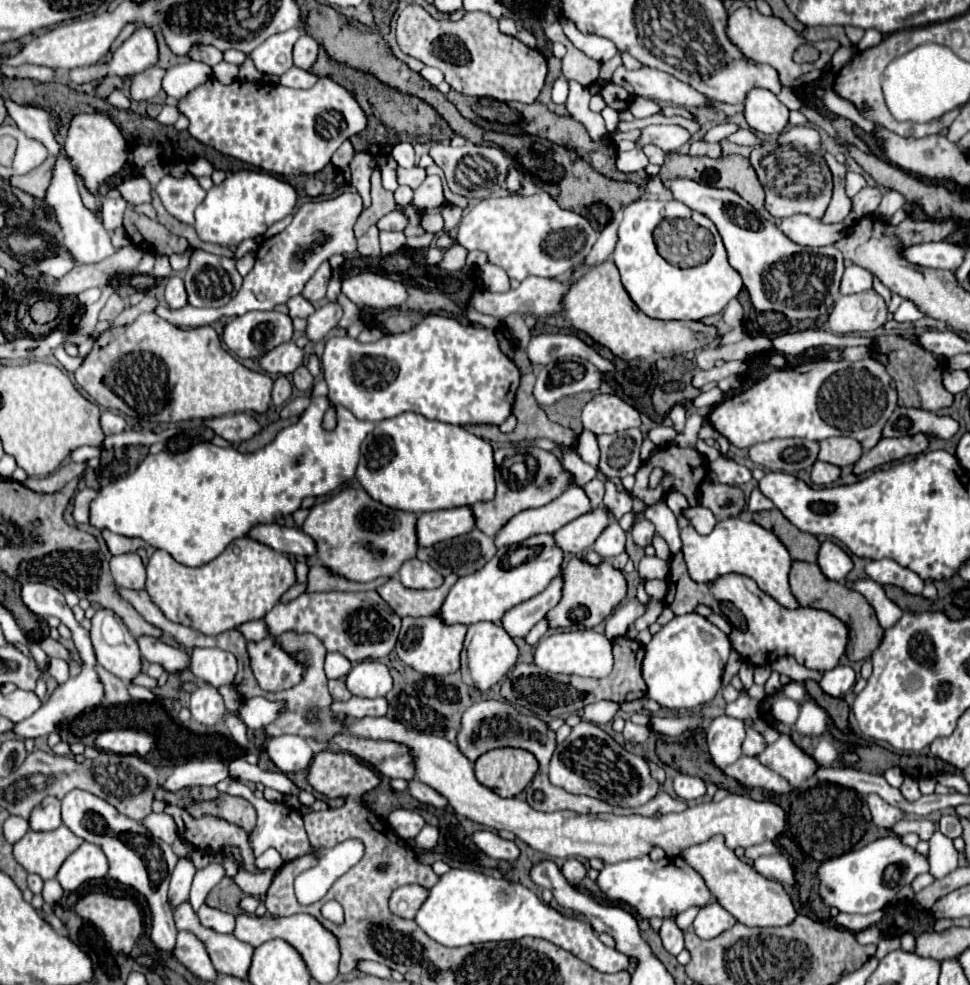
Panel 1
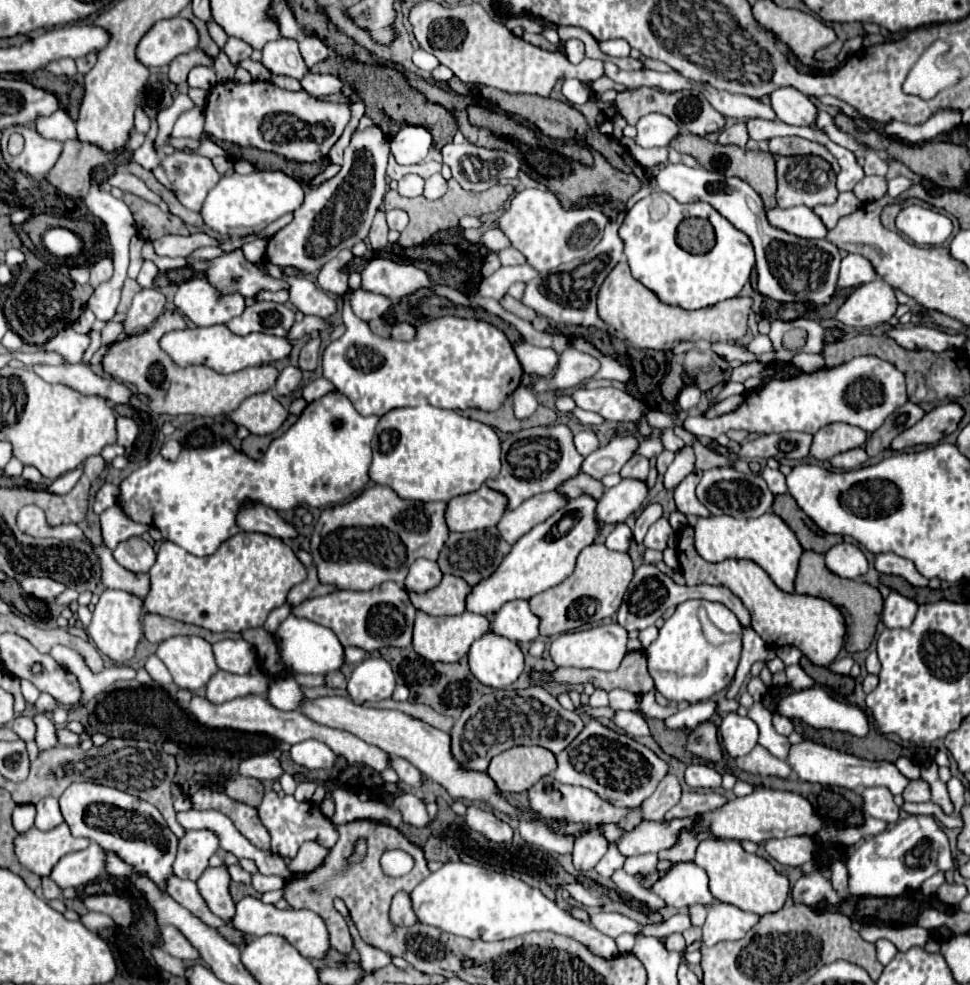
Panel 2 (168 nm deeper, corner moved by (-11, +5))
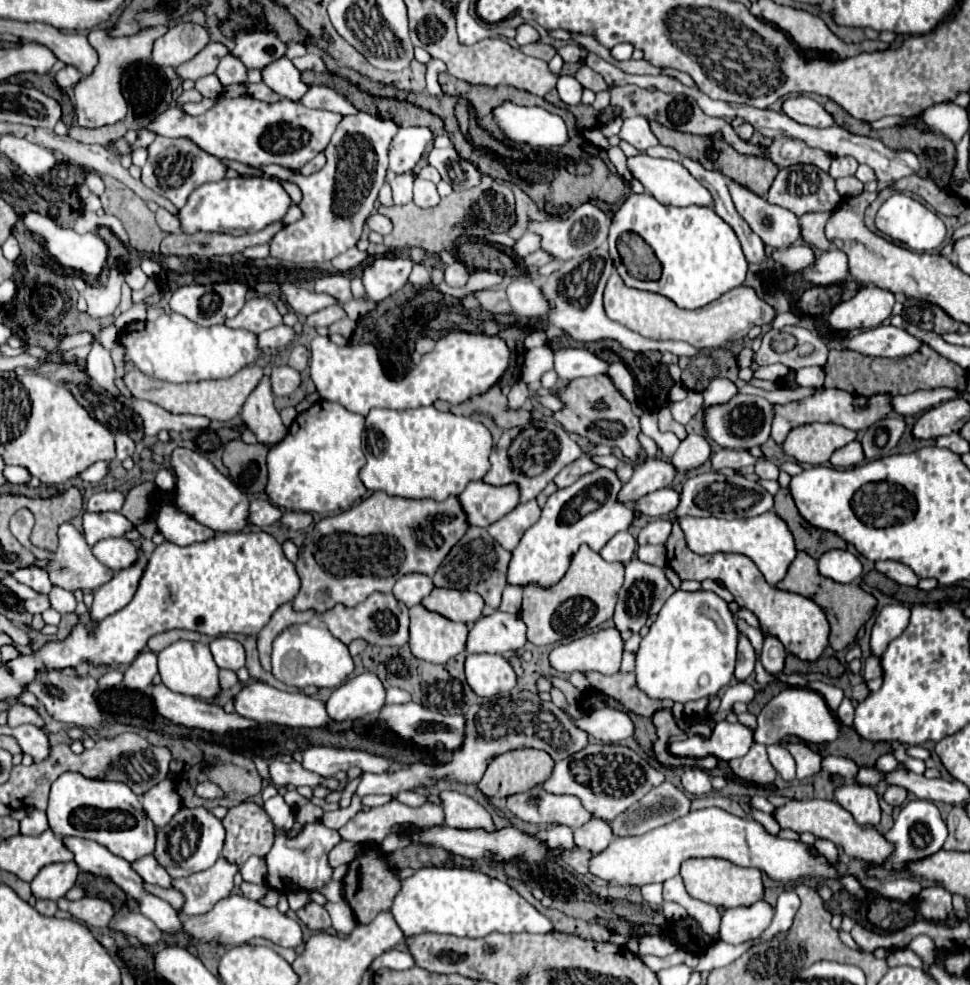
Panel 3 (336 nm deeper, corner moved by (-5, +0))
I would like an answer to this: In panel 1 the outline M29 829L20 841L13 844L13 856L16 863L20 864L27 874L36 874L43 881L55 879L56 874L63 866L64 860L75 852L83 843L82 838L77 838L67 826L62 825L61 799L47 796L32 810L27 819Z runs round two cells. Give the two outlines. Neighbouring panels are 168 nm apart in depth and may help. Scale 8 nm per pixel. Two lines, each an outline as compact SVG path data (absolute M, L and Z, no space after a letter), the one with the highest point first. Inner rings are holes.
M47 796L32 810L27 819L29 829L33 832L50 832L62 825L61 799Z
M67 826L50 832L28 832L13 844L13 856L27 874L36 874L43 881L55 879L64 860L83 843Z

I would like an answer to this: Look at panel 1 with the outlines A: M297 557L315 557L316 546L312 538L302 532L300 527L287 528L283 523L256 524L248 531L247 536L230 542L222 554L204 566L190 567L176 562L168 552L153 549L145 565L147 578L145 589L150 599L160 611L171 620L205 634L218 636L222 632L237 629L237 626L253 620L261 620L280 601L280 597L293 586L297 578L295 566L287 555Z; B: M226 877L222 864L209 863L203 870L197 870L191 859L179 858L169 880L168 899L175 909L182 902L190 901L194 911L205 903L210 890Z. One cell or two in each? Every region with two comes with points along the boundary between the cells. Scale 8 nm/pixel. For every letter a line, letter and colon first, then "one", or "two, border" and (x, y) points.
A: two, border (247, 536), (265, 543), (286, 555)
B: two, border (197, 870), (191, 881), (188, 893), (189, 900)

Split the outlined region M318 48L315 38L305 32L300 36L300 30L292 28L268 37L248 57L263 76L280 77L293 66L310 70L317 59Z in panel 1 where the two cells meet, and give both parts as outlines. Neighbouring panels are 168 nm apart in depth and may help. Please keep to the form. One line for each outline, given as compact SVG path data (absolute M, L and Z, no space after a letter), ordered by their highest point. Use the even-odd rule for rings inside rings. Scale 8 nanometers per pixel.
M298 28L274 34L252 50L248 57L263 76L280 77L293 67L293 46L299 36Z
M303 32L293 46L293 66L302 70L310 70L317 59L318 48L320 46L316 39Z

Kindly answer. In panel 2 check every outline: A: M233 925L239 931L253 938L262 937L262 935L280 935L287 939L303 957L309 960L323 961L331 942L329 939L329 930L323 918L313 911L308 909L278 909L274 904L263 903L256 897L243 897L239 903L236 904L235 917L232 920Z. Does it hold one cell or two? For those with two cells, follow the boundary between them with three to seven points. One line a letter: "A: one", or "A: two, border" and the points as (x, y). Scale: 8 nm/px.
A: one

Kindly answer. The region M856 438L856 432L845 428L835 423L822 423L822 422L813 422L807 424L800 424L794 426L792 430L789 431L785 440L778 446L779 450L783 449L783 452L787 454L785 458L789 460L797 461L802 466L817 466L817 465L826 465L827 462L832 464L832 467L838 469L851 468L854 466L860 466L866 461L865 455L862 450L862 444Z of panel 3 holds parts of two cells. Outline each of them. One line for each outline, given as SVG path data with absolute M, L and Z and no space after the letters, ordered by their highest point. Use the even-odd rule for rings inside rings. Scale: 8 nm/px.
M813 422L794 426L778 448L779 450L783 449L783 452L787 454L785 458L797 461L802 466L826 465L835 450L839 450L845 444L853 442L855 438L856 432L845 428L845 426L835 423Z
M855 439L853 442L849 442L849 444L839 448L839 450L835 450L829 462L832 464L832 467L845 469L860 466L865 461L862 444Z

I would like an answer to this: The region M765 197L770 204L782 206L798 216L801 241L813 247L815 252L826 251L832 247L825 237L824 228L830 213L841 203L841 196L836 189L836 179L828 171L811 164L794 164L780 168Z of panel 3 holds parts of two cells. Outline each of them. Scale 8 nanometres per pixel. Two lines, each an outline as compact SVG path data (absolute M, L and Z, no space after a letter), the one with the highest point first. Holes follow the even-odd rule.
M794 164L780 168L765 197L770 204L782 206L798 217L808 213L832 213L841 203L841 196L836 189L836 179L833 179L828 171L811 164Z
M829 212L808 213L798 217L801 241L813 247L815 252L822 252L832 247L825 237L825 224L829 219Z

